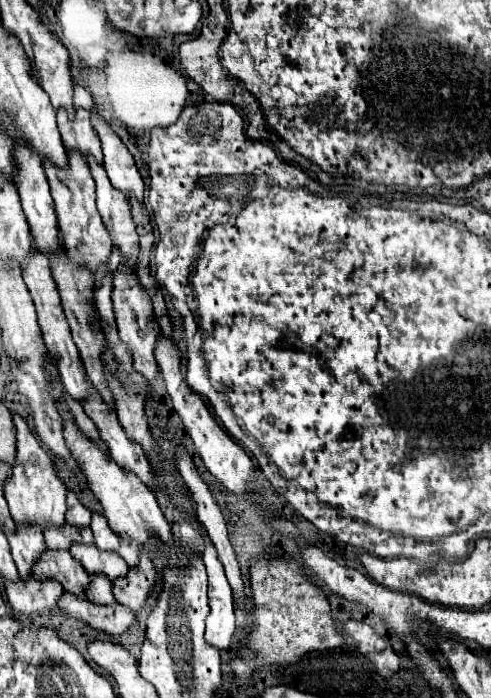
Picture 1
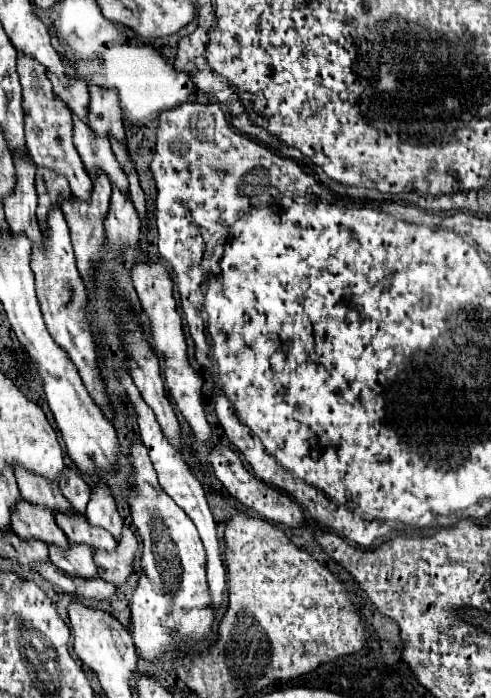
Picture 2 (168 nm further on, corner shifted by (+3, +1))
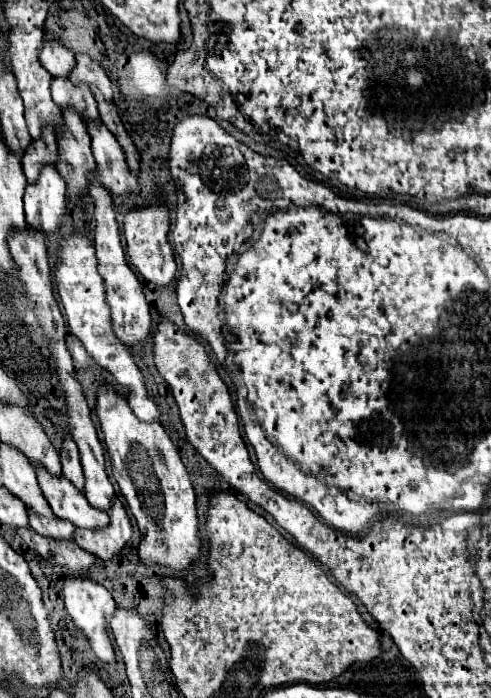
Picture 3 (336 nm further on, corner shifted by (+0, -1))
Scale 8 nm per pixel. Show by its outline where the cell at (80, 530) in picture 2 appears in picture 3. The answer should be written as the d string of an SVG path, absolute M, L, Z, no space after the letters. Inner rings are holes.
M42 468L36 470L40 488L44 492L44 498L48 500L52 512L56 518L70 520L78 528L88 528L88 530L104 530L108 528L110 520L106 512L98 512L96 508L90 508L86 496L82 492L74 492L74 486L64 478L52 478L42 472Z

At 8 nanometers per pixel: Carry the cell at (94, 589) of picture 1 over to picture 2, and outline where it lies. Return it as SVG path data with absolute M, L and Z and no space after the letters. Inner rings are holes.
M71 544L67 550L59 550L59 546L49 546L49 558L57 568L61 568L67 574L77 574L83 578L97 576L91 546Z

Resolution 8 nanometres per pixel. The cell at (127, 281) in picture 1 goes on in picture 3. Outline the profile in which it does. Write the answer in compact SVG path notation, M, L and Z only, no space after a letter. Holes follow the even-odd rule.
M86 122L90 138L92 138L92 152L98 164L98 180L102 186L112 194L112 198L124 196L132 192L140 196L140 186L136 176L128 170L124 152L112 132L104 124Z

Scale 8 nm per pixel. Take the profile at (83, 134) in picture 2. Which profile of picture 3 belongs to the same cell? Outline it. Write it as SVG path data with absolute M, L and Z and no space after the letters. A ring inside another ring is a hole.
M54 78L52 84L52 100L56 102L58 108L66 108L70 106L82 120L100 120L98 108L96 108L96 100L90 92L90 88L80 86L76 88L70 80L62 80L62 78Z

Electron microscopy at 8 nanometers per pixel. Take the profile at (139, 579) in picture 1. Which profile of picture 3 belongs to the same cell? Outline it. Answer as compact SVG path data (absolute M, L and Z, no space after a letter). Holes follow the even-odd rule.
M116 498L114 508L110 510L110 528L106 532L90 532L78 528L74 536L76 544L82 550L94 554L100 560L112 560L122 552L122 548L132 538L132 524L122 502Z

